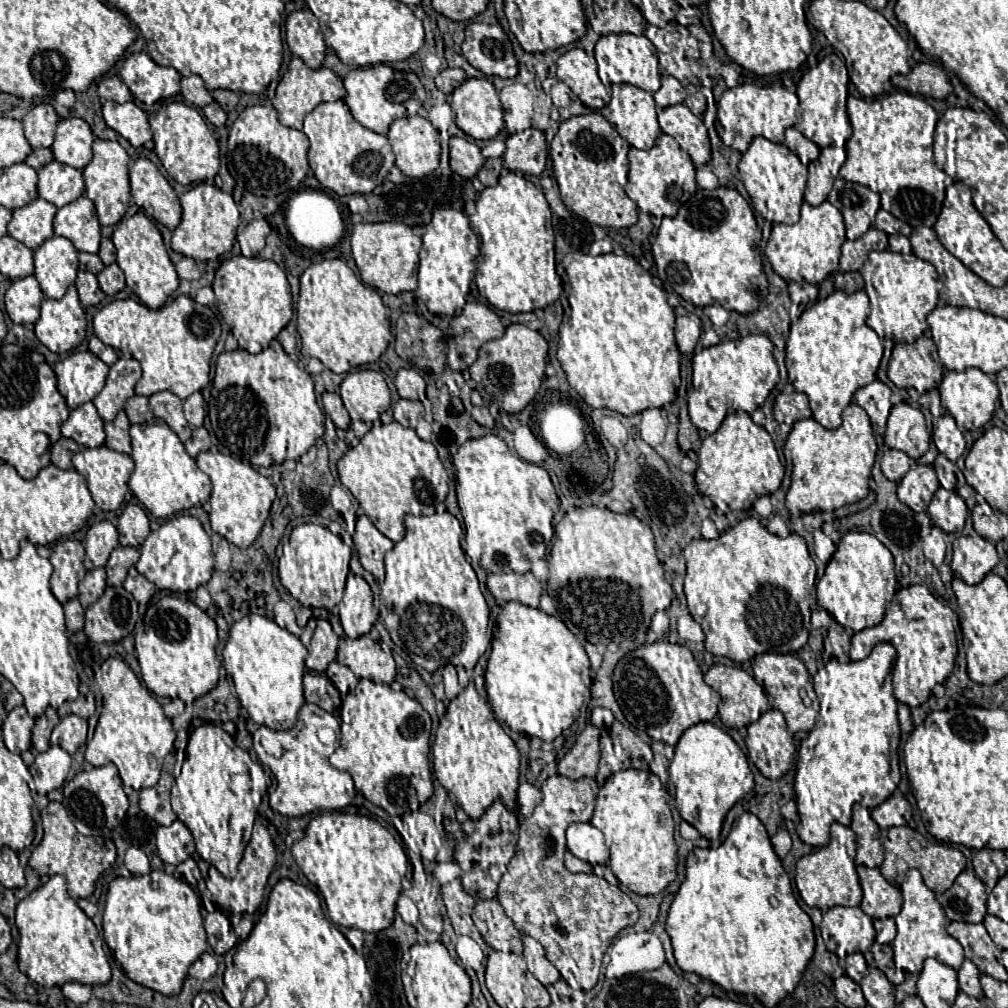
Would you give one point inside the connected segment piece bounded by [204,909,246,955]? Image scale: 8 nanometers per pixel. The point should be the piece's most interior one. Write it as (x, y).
(219, 928)

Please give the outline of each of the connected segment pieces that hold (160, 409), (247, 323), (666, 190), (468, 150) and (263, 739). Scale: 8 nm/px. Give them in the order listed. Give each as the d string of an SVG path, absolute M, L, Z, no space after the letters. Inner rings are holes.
M161 391L149 397L149 405L155 417L163 419L181 441L187 441L191 437L191 425L183 417L183 401L173 395L171 391Z
M243 255L229 257L215 273L213 291L223 321L231 327L231 333L239 341L239 347L249 353L263 351L263 347L267 347L269 341L275 339L293 317L291 287L285 273L275 261L259 257L247 259Z
M661 133L653 149L641 151L631 147L629 151L629 181L625 185L625 193L633 199L639 211L649 213L653 217L675 217L677 209L695 193L695 165L691 157L679 147L679 143Z
M451 137L449 151L451 151L451 159L449 159L451 169L465 179L473 179L477 171L483 167L485 157L481 155L481 149L467 139Z
M305 703L299 709L297 725L293 729L271 731L269 727L261 725L252 734L252 738L259 761L267 765L277 779L277 789L271 795L273 811L279 811L281 815L287 815L287 817L301 817L317 809L335 811L351 805L355 797L351 775L341 773L329 763L329 755L339 747L339 739L341 739L339 721L333 713L327 713L313 703ZM323 729L325 729L325 737L321 739L319 731Z

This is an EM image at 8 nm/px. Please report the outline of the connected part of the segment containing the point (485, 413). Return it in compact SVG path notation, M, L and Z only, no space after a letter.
M481 405L481 407L473 407L473 419L479 423L479 425L483 425L483 427L489 427L489 429L493 429L495 427L495 419L491 417L491 413L489 413L489 409L485 407L485 405Z

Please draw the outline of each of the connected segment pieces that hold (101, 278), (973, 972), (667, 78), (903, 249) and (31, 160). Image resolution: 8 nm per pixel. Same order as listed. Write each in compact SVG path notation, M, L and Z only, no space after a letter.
M117 263L105 267L97 275L97 281L99 281L99 287L103 289L103 293L107 293L107 295L115 295L125 287L125 277L123 277L123 271L119 269Z
M969 959L963 961L961 969L957 971L959 975L959 987L963 993L971 995L971 997L981 997L983 991L981 991L981 985L979 985L979 977L981 977L981 971L977 969L977 965Z
M663 75L661 77L661 89L653 93L655 97L655 103L659 107L669 107L669 105L677 105L677 103L683 103L685 99L685 89L683 85L671 77L671 75Z
M889 235L889 249L897 253L911 253L911 243L905 235Z
M33 149L33 151L27 155L27 159L25 159L25 163L27 163L29 167L37 169L37 171L39 171L43 165L51 163L51 161L53 161L51 149Z

